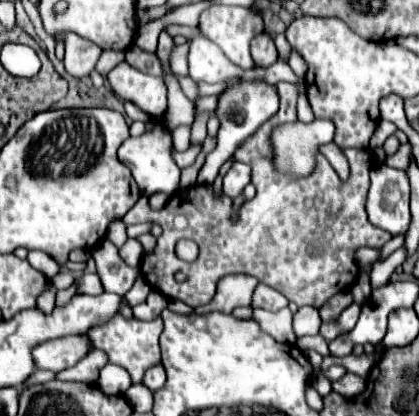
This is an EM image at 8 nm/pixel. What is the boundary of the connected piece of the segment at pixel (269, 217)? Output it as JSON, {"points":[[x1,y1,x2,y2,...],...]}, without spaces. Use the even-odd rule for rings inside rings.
{"points":[[281,81,275,87,281,99,277,115,235,153,235,159,251,165,251,181,257,189,257,195,243,203,235,221,231,221,231,199,227,195,215,197,213,185,195,185,175,191,159,211,149,207,147,195,141,195,135,207,123,217,125,225,157,223,163,229,155,249,145,253,141,261,141,273,155,291,171,299,181,299,189,307,197,307,207,305,213,299,215,285,223,275,249,273,251,277,257,277,259,283,265,283,283,293,289,301,295,301,299,307,311,305,319,309,333,295,349,291,357,281,357,249,381,249,391,239,389,231,369,223,365,211,369,173,375,165,375,157,369,149,343,149,351,165,353,185,345,185,323,155,317,155,315,169,307,177,281,175,281,171,277,171,273,163,271,133,277,125,295,123,297,111,295,85],[179,239,193,239,199,245,199,257,193,263,181,261,175,255]]}

